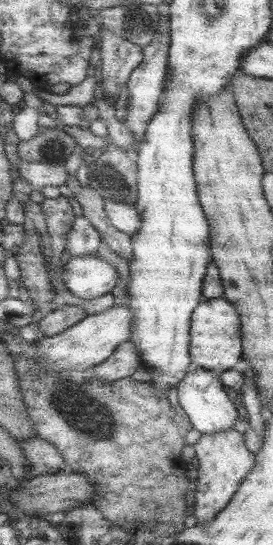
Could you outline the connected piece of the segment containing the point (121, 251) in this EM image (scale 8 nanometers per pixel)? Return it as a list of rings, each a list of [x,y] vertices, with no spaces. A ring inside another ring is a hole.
[[[89,187],[81,189],[75,193],[75,201],[81,207],[81,217],[85,217],[93,229],[101,235],[101,243],[107,245],[109,251],[113,251],[121,261],[131,263],[133,255],[133,245],[131,245],[131,235],[117,231],[105,213],[105,201]]]

